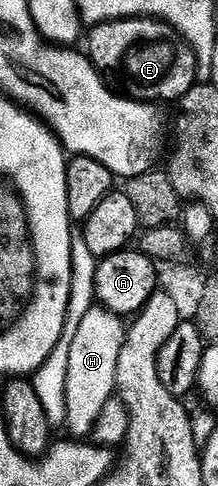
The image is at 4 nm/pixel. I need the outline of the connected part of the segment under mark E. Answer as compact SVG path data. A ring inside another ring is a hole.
M110 19L107 23L94 24L90 31L86 36L85 51L91 64L112 88L118 89L127 98L152 105L174 104L195 86L195 50L174 27L162 19Z

